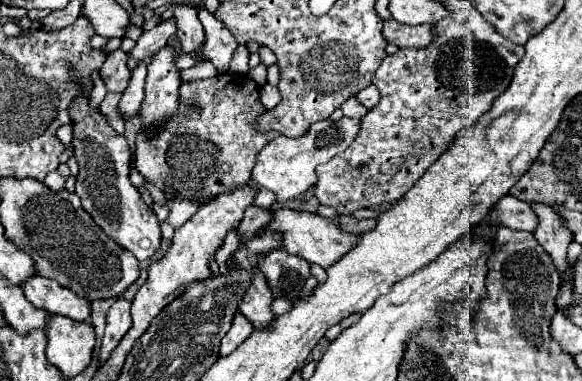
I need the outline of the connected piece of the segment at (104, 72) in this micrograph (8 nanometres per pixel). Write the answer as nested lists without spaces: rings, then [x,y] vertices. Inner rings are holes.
[[[115,49],[109,53],[109,57],[101,69],[101,79],[105,81],[107,91],[111,91],[111,93],[123,93],[127,89],[131,71],[127,67],[127,55],[121,49]]]

